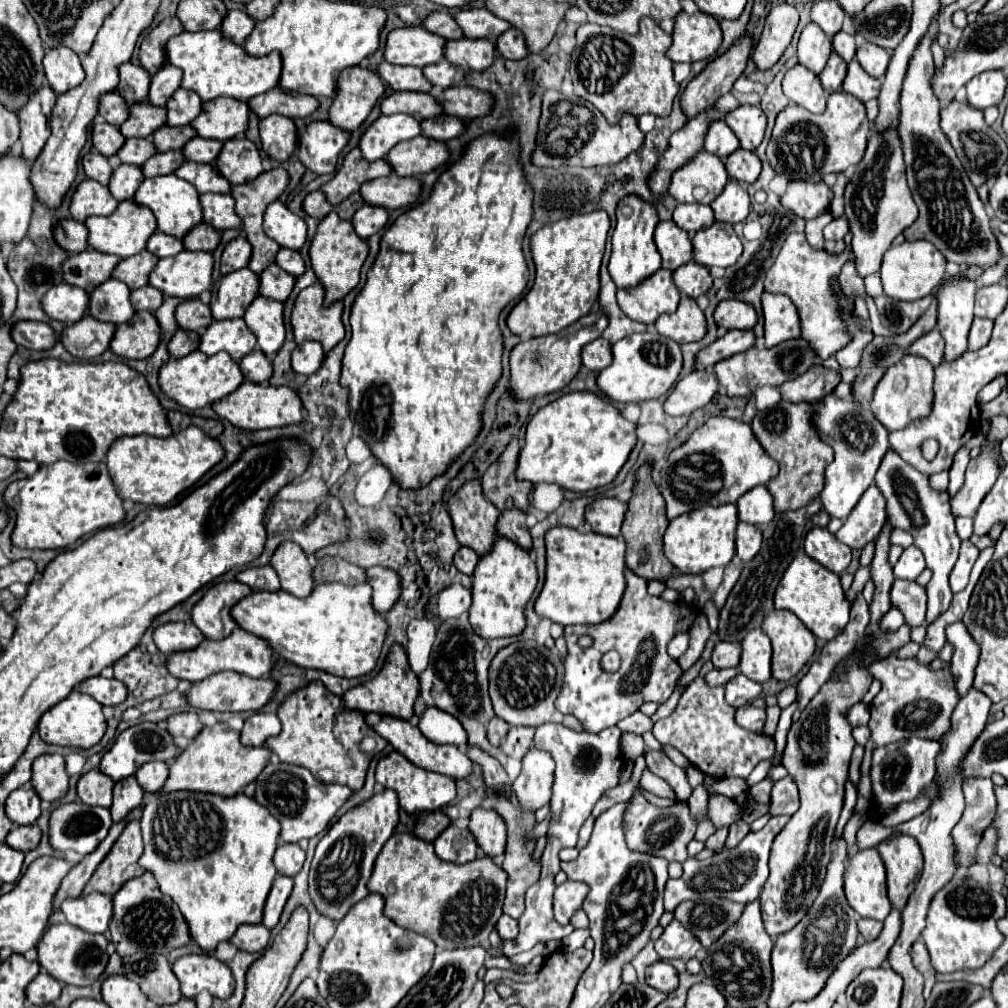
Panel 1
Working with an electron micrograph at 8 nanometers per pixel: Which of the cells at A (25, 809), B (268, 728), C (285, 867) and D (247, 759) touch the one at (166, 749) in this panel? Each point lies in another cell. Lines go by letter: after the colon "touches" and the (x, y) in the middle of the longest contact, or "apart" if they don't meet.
A: apart
B: apart
C: apart
D: touches (174, 758)

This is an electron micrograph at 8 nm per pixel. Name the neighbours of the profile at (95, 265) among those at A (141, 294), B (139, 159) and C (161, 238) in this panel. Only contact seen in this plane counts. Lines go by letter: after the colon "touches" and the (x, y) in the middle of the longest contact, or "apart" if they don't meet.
A: apart
B: apart
C: apart

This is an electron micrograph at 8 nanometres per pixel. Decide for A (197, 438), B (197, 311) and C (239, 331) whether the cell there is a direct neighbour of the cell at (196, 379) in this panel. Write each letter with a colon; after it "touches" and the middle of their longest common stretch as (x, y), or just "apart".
A: apart
B: apart
C: touches (218, 352)

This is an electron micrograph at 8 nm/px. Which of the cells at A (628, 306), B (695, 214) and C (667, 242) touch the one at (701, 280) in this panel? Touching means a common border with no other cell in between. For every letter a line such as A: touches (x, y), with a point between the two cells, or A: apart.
A: touches (675, 284)
B: apart
C: touches (682, 264)

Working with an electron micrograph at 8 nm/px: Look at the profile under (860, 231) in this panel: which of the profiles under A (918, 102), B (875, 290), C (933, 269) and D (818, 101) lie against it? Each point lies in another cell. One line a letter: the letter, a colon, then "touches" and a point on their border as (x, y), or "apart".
A: touches (906, 178)
B: touches (870, 274)
C: touches (883, 256)
D: apart

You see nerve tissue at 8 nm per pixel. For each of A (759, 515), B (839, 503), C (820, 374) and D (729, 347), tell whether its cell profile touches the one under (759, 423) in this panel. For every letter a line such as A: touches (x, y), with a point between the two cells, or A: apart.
A: touches (772, 495)
B: touches (826, 443)
C: touches (796, 402)
D: apart

